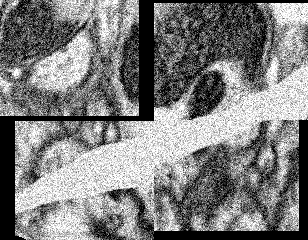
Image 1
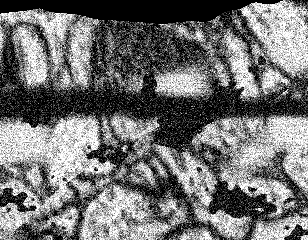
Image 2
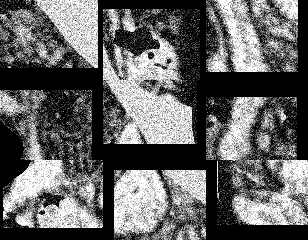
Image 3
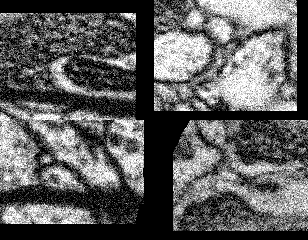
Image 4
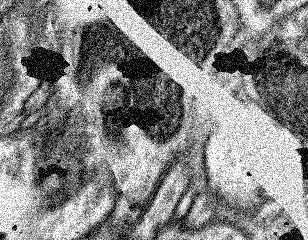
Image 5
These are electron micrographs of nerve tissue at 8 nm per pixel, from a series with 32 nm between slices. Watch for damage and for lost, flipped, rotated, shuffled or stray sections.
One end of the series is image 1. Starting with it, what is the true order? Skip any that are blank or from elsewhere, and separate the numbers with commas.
1, 5, 4, 2, 3

